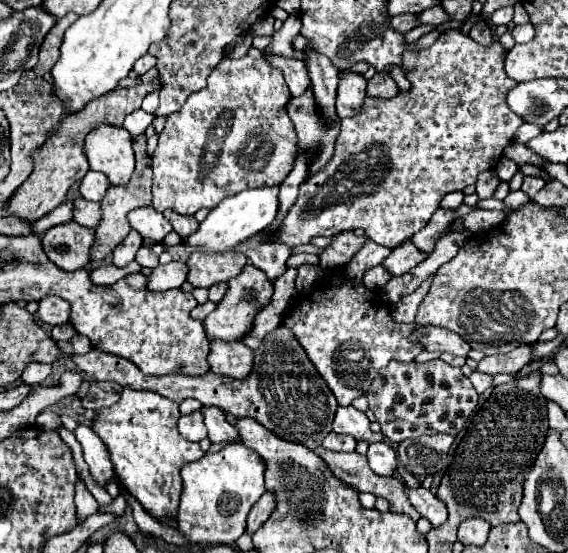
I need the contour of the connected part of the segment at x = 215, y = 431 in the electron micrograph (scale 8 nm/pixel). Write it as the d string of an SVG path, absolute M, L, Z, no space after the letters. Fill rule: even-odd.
M201 407L201 413L203 413L205 427L209 431L211 443L239 441L239 433L235 431L235 427L229 425L229 421L225 419L225 413L219 407Z

